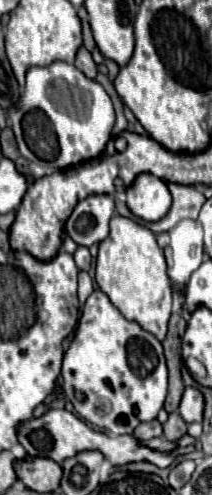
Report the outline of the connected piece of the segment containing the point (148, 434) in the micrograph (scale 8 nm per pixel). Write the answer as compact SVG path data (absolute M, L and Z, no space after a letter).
M153 420L153 422L143 422L143 424L139 424L137 428L135 428L135 432L133 432L133 436L137 438L137 440L151 440L151 438L155 438L155 436L161 436L163 434L163 430L161 430L161 424L157 422L157 420Z

